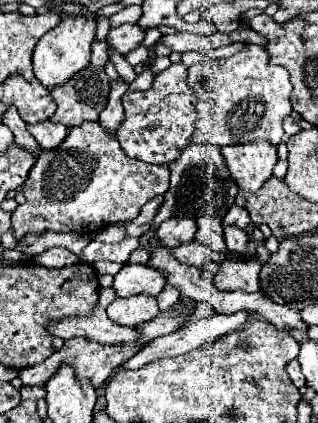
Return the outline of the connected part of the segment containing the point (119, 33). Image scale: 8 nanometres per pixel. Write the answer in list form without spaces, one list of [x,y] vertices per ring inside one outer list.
[[[120,25],[116,29],[110,29],[108,33],[108,43],[120,51],[120,53],[130,53],[136,47],[140,47],[144,41],[144,31],[138,25]]]

